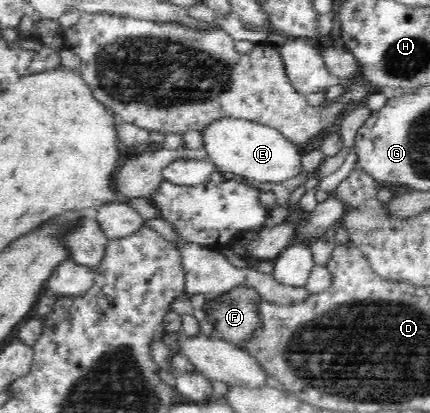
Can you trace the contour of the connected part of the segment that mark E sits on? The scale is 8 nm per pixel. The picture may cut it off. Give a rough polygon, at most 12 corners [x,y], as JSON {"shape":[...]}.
{"shape":[[223,118],[207,159],[245,180],[285,183],[302,149],[272,127]]}

